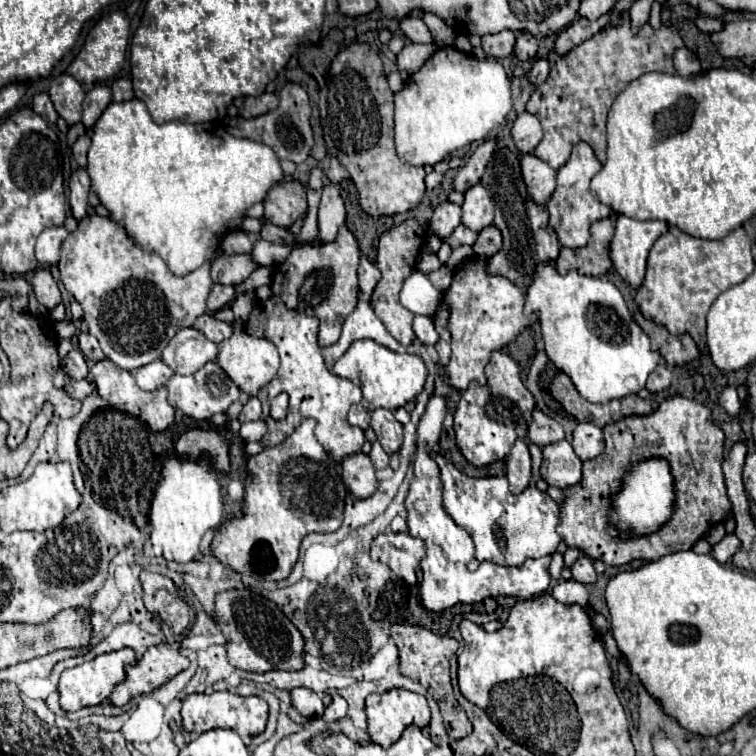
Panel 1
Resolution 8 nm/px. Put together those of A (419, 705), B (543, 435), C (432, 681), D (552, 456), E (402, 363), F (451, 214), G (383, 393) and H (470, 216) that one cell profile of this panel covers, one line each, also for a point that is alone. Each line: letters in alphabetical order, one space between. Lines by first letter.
A
B
C
D
E G
F
H

